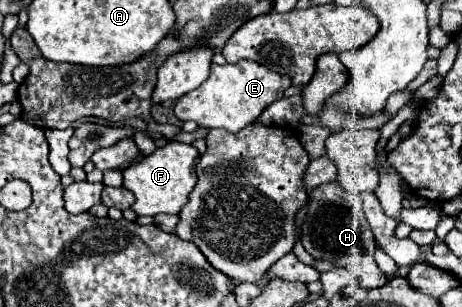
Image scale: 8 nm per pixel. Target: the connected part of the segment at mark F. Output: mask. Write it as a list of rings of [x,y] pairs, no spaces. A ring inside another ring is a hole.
[[[172,141],[162,149],[156,149],[152,155],[144,157],[140,163],[124,169],[124,187],[130,189],[136,197],[132,211],[136,215],[178,215],[188,203],[188,195],[196,187],[196,161],[200,153],[194,145]]]

